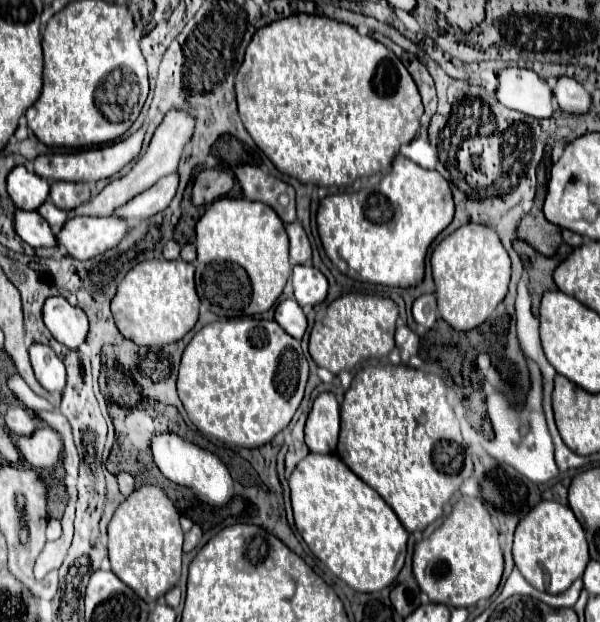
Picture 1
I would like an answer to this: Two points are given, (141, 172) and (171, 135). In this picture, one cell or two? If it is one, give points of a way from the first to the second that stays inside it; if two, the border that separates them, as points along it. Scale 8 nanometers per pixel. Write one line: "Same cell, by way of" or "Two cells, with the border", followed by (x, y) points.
Same cell, by way of (157, 153)

